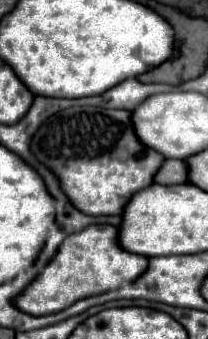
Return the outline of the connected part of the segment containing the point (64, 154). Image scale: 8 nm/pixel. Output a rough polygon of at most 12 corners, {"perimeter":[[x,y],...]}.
{"perimeter":[[71,107],[35,131],[85,215],[121,215],[163,155],[131,111]]}

